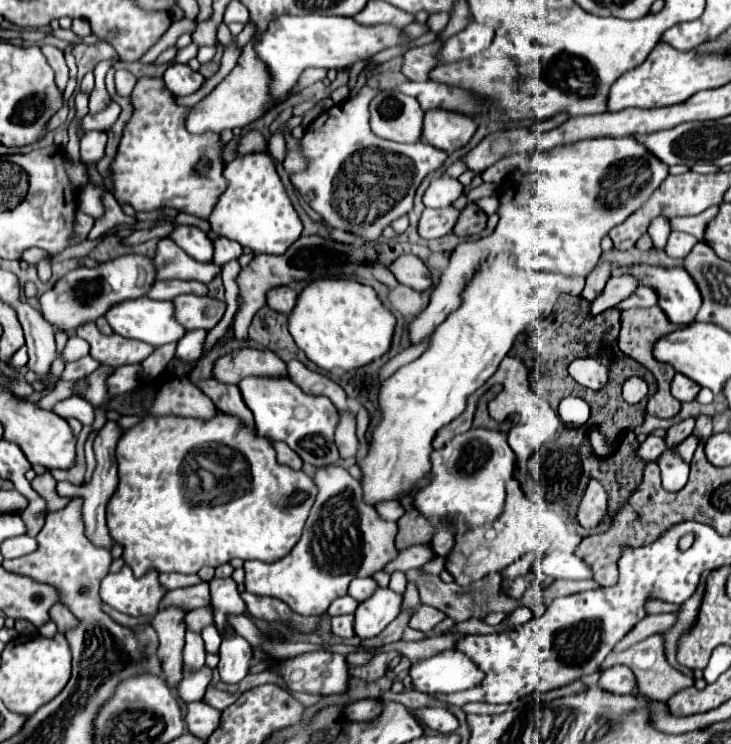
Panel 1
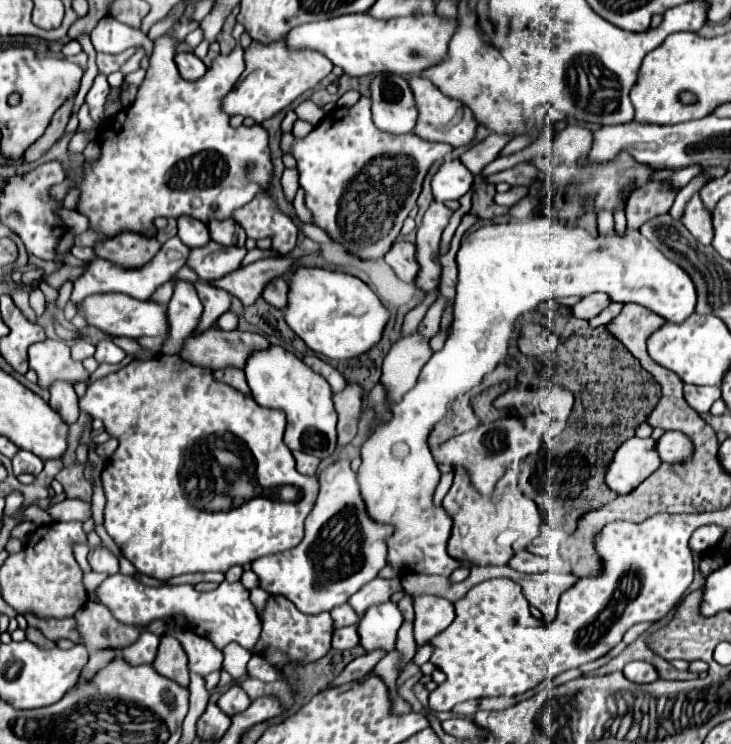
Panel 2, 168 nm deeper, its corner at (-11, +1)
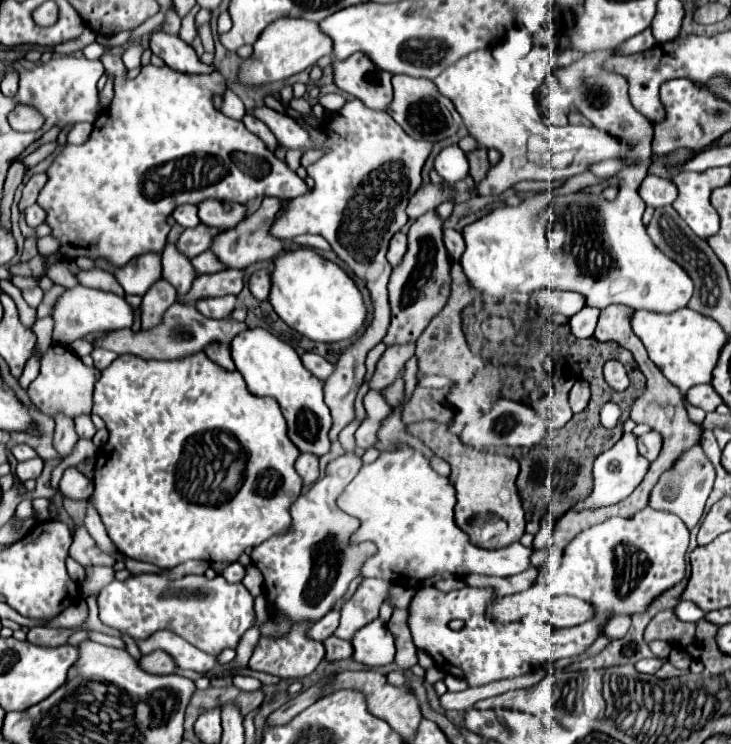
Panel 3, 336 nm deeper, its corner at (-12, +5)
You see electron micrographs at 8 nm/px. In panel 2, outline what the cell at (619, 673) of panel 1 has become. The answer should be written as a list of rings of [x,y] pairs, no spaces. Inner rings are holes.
[[[631,661],[623,667],[623,675],[633,683],[653,683],[657,679],[657,669],[647,661]]]

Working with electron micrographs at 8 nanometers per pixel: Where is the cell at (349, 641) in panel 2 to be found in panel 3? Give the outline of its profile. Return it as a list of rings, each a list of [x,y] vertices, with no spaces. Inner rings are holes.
[[[334,635],[324,641],[324,649],[326,649],[326,655],[324,655],[326,661],[340,661],[340,659],[352,657],[352,643],[350,641],[340,641]]]

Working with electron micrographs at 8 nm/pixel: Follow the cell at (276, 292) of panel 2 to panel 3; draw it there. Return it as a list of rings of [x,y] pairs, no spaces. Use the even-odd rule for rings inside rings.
[[[258,269],[250,275],[248,279],[248,287],[250,287],[250,293],[260,299],[260,301],[266,301],[268,299],[268,293],[270,293],[270,271],[268,269]]]

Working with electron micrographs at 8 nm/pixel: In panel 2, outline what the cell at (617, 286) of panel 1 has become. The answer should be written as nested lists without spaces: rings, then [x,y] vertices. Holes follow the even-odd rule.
[[[593,293],[587,295],[581,303],[577,303],[575,307],[571,307],[573,315],[579,319],[593,319],[595,315],[599,315],[603,309],[607,309],[611,305],[611,299],[607,297],[607,293]]]

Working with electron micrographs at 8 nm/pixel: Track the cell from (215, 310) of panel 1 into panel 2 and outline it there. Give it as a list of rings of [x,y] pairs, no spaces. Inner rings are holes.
[[[177,281],[175,293],[167,307],[169,315],[169,337],[161,345],[161,353],[165,355],[179,355],[183,349],[185,339],[195,331],[195,327],[201,321],[203,305],[195,293],[195,287],[185,281]]]

